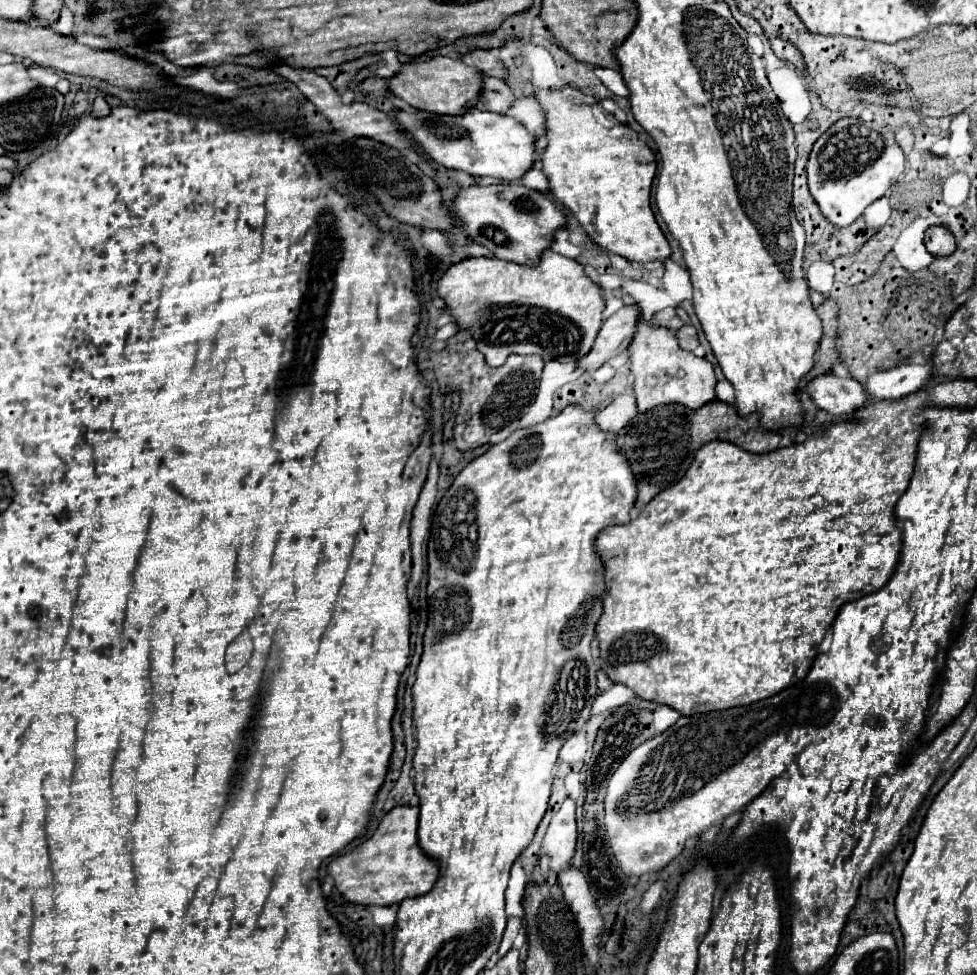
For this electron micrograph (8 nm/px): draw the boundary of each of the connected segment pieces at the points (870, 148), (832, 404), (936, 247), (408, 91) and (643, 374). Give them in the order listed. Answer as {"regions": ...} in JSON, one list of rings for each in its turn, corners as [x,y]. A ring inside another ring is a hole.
{"regions":[[[[841,118],[811,148],[807,162],[809,194],[833,226],[845,228],[853,224],[869,204],[879,200],[889,190],[889,186],[903,172],[903,164],[903,150],[895,142],[889,128],[875,132],[863,128],[853,118]]],[[[835,372],[821,374],[807,382],[805,392],[811,400],[837,418],[851,418],[867,400],[863,386],[853,378],[841,378]]],[[[929,226],[925,230],[925,246],[935,256],[947,256],[955,250],[955,236],[943,226]]],[[[435,56],[423,62],[401,64],[401,70],[387,78],[389,92],[403,98],[409,106],[435,112],[435,114],[463,114],[467,108],[475,106],[481,90],[481,72],[463,64],[459,58]]],[[[643,316],[637,320],[635,336],[629,344],[629,366],[635,376],[633,392],[637,396],[639,412],[645,412],[661,404],[683,404],[687,408],[701,408],[715,398],[715,374],[713,366],[705,358],[683,350],[677,344],[675,332],[665,326],[653,326]]]]}

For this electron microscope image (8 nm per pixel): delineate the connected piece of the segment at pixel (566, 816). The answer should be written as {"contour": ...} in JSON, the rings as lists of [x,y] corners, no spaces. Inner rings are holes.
{"contour":[[[565,798],[561,810],[553,816],[547,834],[543,838],[541,856],[549,854],[551,872],[559,874],[563,866],[567,866],[575,852],[575,840],[577,840],[577,826],[575,826],[575,800]]]}

